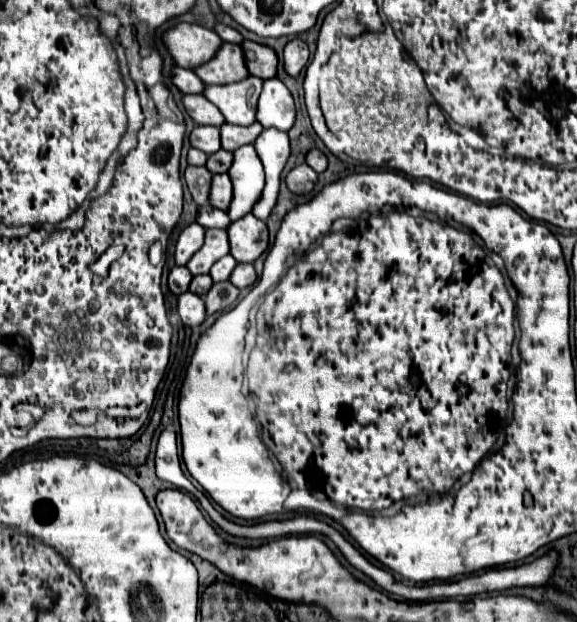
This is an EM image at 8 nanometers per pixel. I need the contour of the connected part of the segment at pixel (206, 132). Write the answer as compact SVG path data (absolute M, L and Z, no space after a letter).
M195 127L191 133L191 145L207 155L213 155L221 149L219 129L217 127Z

